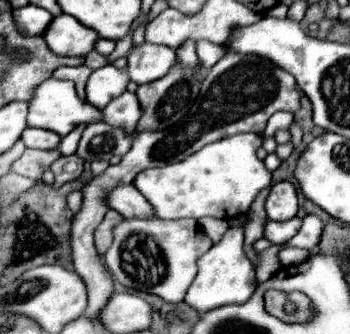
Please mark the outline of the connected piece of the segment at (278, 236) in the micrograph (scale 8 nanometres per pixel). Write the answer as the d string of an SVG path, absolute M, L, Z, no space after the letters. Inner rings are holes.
M298 216L284 222L271 222L271 220L267 220L265 222L265 234L263 236L269 242L273 242L273 244L283 244L283 242L287 242L289 238L297 234L301 225L302 219Z

